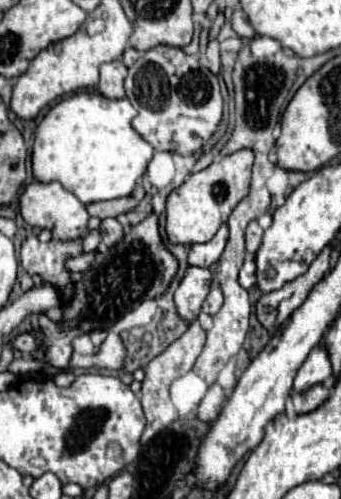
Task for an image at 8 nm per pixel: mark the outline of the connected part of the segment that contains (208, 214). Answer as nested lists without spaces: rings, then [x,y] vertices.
[[[239,149],[219,161],[213,161],[207,169],[191,173],[187,181],[167,197],[167,233],[173,243],[207,243],[219,231],[219,227],[229,219],[235,205],[247,197],[251,185],[251,165],[253,151]]]

